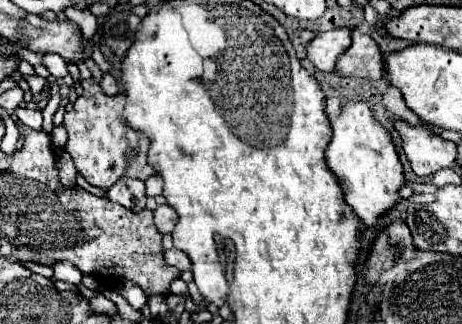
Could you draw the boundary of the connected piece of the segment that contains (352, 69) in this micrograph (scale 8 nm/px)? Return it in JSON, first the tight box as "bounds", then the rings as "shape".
{"bounds":[338,30,384,80],"shape":[[[352,30],[352,46],[338,60],[338,72],[342,76],[360,76],[378,80],[382,76],[384,64],[376,42],[362,30]]]}

